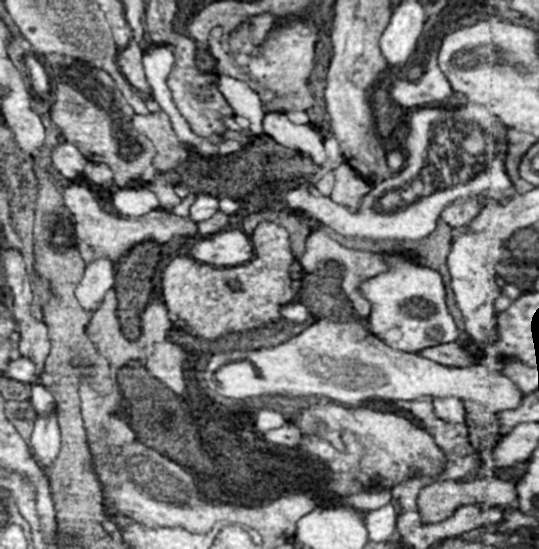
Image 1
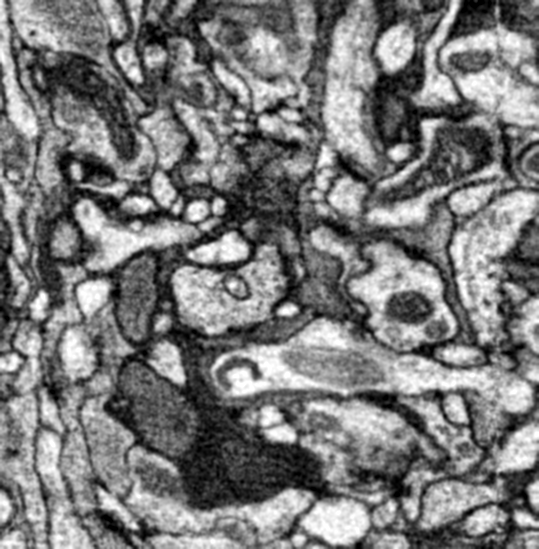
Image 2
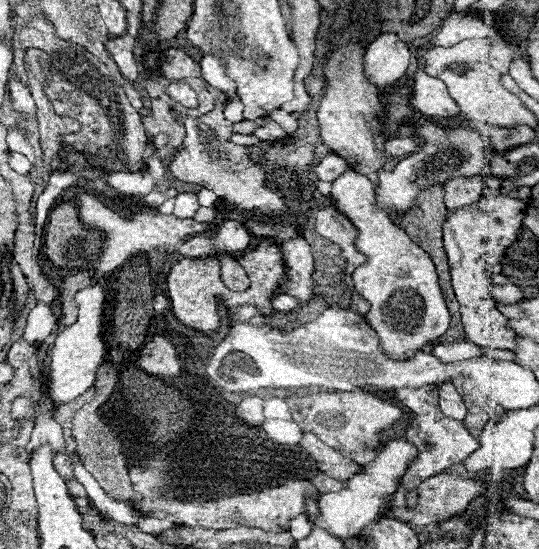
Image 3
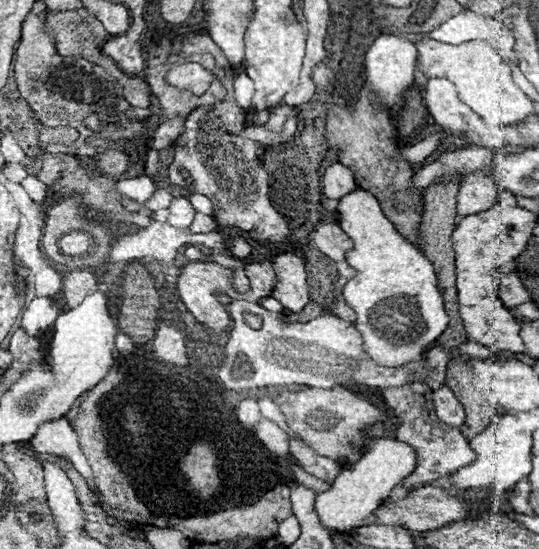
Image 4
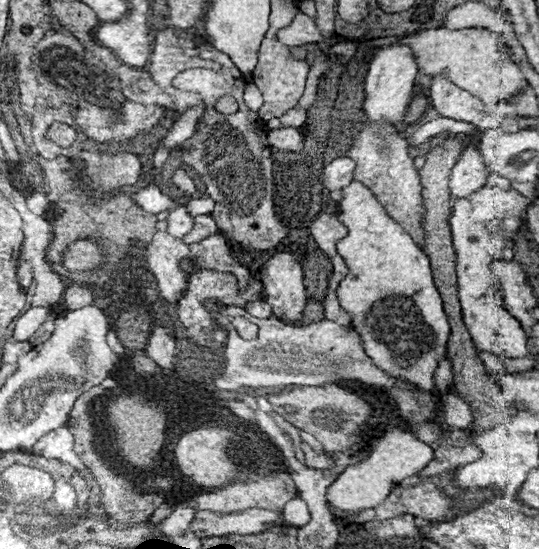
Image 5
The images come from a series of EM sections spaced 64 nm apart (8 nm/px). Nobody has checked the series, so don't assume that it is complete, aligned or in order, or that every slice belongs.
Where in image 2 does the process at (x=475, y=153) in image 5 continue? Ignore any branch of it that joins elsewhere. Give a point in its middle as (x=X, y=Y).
(x=465, y=200)

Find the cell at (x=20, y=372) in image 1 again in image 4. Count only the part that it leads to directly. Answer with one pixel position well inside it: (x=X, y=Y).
(x=1, y=359)

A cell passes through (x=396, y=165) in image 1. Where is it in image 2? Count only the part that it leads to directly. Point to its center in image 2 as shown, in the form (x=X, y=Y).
(x=405, y=151)

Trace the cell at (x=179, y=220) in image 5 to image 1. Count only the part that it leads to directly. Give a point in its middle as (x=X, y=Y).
(x=204, y=207)

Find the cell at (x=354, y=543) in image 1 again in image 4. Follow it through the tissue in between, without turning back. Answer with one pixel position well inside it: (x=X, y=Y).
(x=362, y=487)

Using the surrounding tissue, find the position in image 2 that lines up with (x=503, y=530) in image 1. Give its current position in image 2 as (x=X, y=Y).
(x=513, y=534)

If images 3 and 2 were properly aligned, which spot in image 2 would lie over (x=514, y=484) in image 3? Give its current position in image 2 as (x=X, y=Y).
(x=518, y=493)

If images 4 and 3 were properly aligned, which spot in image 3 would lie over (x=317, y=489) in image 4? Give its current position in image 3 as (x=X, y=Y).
(x=326, y=486)

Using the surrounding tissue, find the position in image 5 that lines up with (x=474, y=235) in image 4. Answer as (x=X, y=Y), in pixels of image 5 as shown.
(x=468, y=222)

